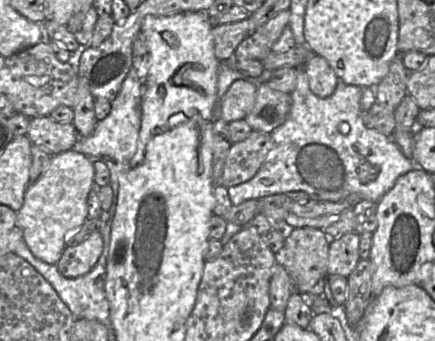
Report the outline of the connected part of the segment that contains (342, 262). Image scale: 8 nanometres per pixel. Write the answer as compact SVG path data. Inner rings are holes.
M355 231L330 238L327 275L348 277L357 266L360 235Z

